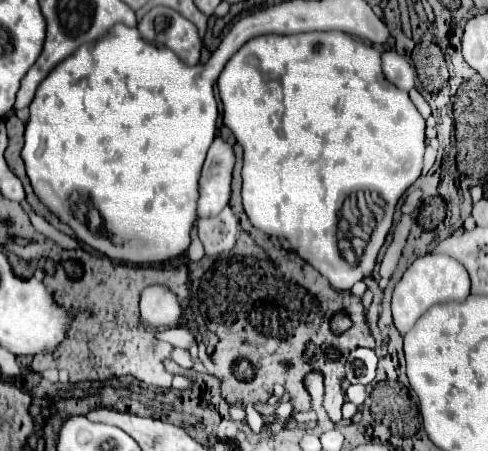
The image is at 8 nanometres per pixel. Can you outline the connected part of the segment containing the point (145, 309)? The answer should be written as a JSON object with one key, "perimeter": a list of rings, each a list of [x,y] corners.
{"perimeter":[[[148,286],[142,292],[140,314],[148,326],[176,326],[182,308],[166,286]]]}

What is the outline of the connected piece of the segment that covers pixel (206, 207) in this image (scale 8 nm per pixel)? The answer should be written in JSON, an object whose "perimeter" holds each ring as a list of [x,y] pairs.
{"perimeter":[[[216,136],[200,178],[200,198],[198,198],[198,216],[216,216],[228,206],[230,200],[230,184],[232,184],[232,170],[234,170],[234,150],[232,146]]]}

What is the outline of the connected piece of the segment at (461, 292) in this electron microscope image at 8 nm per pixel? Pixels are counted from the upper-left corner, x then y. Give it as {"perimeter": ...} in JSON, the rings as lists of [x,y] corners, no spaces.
{"perimeter":[[[424,254],[412,262],[412,266],[404,272],[402,280],[396,284],[392,294],[392,314],[394,326],[400,334],[406,334],[416,320],[434,304],[444,302],[464,302],[470,296],[470,278],[460,262],[444,254]]]}

